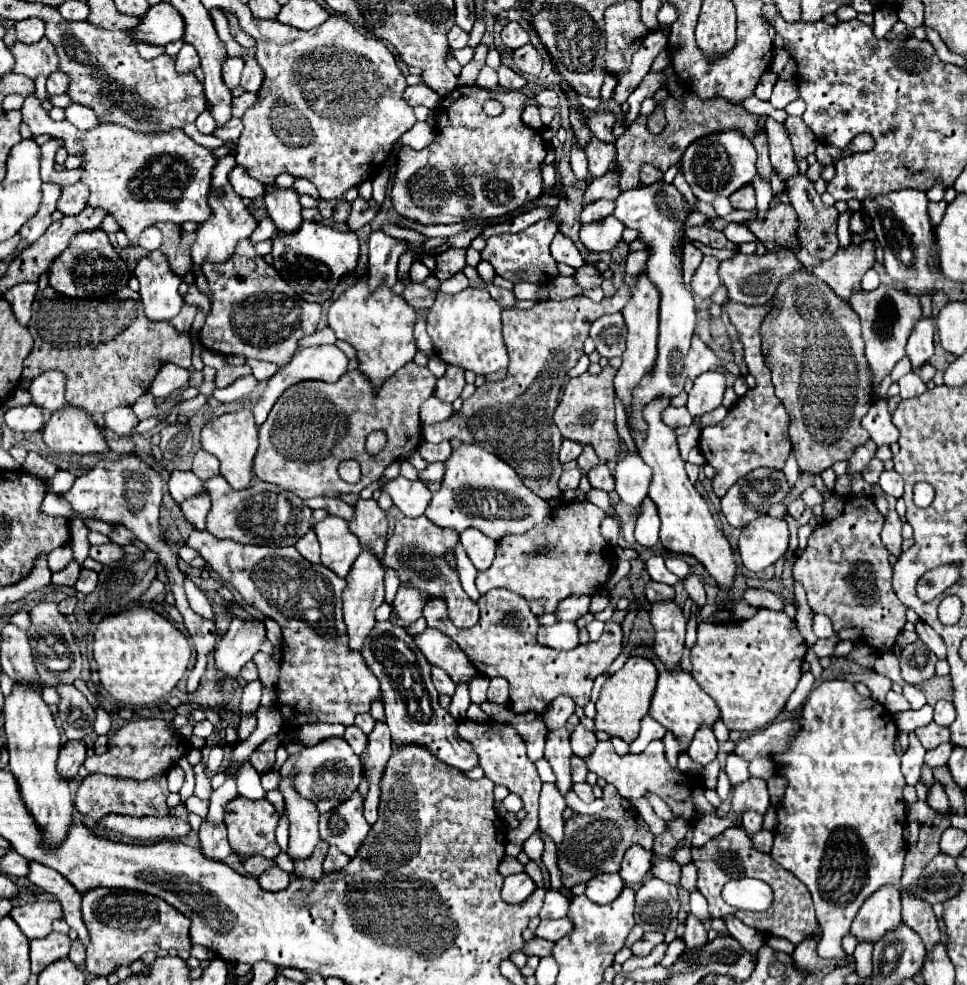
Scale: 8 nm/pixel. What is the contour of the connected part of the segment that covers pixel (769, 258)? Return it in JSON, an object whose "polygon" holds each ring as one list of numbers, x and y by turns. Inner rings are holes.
{"polygon":[[779,248,777,252,767,252,763,256,755,256,755,254,747,256,747,254,739,252,733,258,721,262,719,276,721,276,721,282,729,288,729,300,749,304,749,306,757,306,757,304,765,304,767,300,771,300,779,282,787,274,793,274,801,268,803,268,803,264,795,258,795,254,791,250]]}

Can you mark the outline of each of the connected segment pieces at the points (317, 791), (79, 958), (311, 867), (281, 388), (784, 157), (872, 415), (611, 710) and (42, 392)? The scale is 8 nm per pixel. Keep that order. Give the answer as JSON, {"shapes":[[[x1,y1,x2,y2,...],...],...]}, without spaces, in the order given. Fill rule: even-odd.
{"shapes":[[[329,738,315,746,303,748,299,754,289,756,285,766,281,768,281,774,291,776,299,794,315,802,319,812,325,814,343,800,347,800,357,790,361,782,361,760,349,748,349,744,345,744,343,738]],[[75,940,75,942,71,944,69,958,71,958,71,962,73,962,75,966,83,966,83,962,85,962,85,946,83,946,79,940]],[[319,840,309,860,295,860,295,876,307,876,311,880,319,880,323,876,323,860,327,856,327,848,329,844,325,844,325,840]],[[309,346,309,348,299,348,293,356,293,360,289,360,289,364,285,368,281,368,275,376,269,378,267,388,263,390,261,398,257,400,257,404,253,406,253,416,255,416,255,424,261,426,265,422,265,418,269,416,275,400,281,396,281,392,285,392,289,386,299,384,301,380,323,380,323,382,337,382,345,372,347,372,347,356,337,348,337,346]],[[773,118,767,120,765,124,767,136,769,136,769,154,771,154,771,164,777,170,777,174,787,180,789,176,795,176,799,172,795,160,793,160,793,148,789,134,785,132,785,126,781,122,775,122]],[[881,398,875,404,871,404,869,412,861,420,861,426,869,432,871,440,881,446,881,444,893,444,899,436,897,428,891,422,891,414,887,410,887,402]],[[631,656,625,666,607,678,607,682,601,688,599,700,597,700,597,718,595,718,595,730,605,730,611,736,617,736,625,742,633,742,639,736,641,720,649,712,651,696,657,686,657,668,653,660,645,656]],[[57,370,45,372,31,382,29,394,31,394,33,404,47,410,47,412,55,412,59,408,65,408,67,406,65,376]]]}

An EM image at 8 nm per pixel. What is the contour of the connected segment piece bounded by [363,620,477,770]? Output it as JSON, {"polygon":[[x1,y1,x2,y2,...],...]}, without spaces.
{"polygon":[[389,620,377,622,365,640,363,660,381,682,387,726,391,730,395,748,401,744,421,744,429,748,429,752,433,752,441,762,453,768,471,770,477,766,477,754,465,740,457,736,457,722,445,708,439,706,439,694,431,682,431,664,425,660,425,656,421,656,421,650,415,646,407,630,393,626]]}

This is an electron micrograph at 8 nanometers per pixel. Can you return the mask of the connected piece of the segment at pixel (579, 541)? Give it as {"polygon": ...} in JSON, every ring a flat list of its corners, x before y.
{"polygon":[[585,500,557,504,555,508,551,508,549,518,545,518,541,524,537,524,537,528,531,528,529,532,525,532,521,536,505,536,503,538,503,544,497,546,497,556,495,556,495,562,491,564,491,568,485,572,479,572,479,576,477,576,479,592,485,594,493,588,507,588,507,590,523,596,529,602,529,608,535,616,553,612,555,606,567,596,573,596,573,594,593,596,593,592,597,592,607,582,607,576,613,568,611,546,599,532,603,518,605,518,605,512]]}

